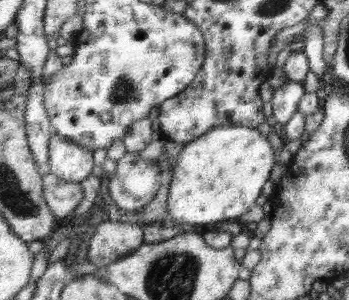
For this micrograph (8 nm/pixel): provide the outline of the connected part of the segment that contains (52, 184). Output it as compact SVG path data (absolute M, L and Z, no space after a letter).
M51 173L42 176L43 197L53 210L56 219L62 221L73 214L84 198L84 189L80 182L65 181Z

